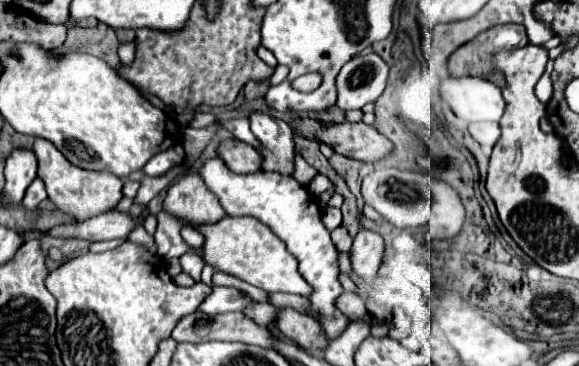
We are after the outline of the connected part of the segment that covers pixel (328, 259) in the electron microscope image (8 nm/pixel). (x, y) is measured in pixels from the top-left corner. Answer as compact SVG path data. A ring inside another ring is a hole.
M211 157L203 161L199 175L203 177L209 191L217 195L217 199L221 201L229 217L241 217L241 215L257 217L261 223L269 225L275 231L275 235L279 235L287 243L287 249L299 259L301 275L313 285L313 295L309 297L309 301L313 309L323 313L321 325L325 329L325 335L329 339L339 337L345 331L349 321L333 305L341 293L341 283L337 281L339 275L337 249L331 241L329 229L321 221L321 207L317 205L317 199L293 177L277 175L271 171L237 175L229 171L229 167L225 167L225 161L221 161L219 157Z

